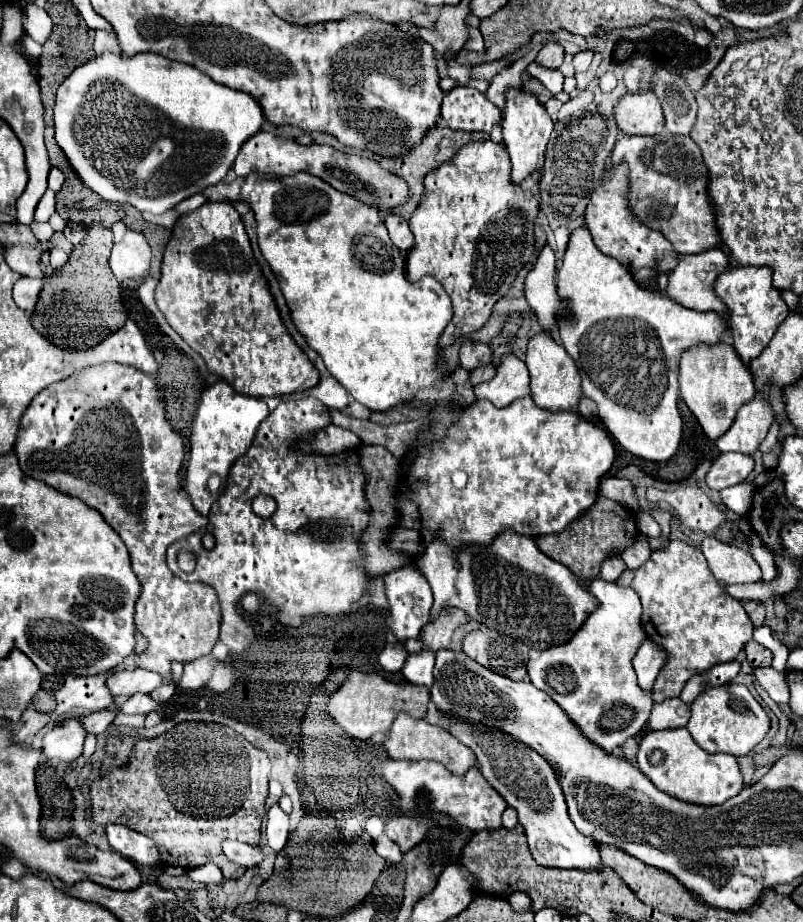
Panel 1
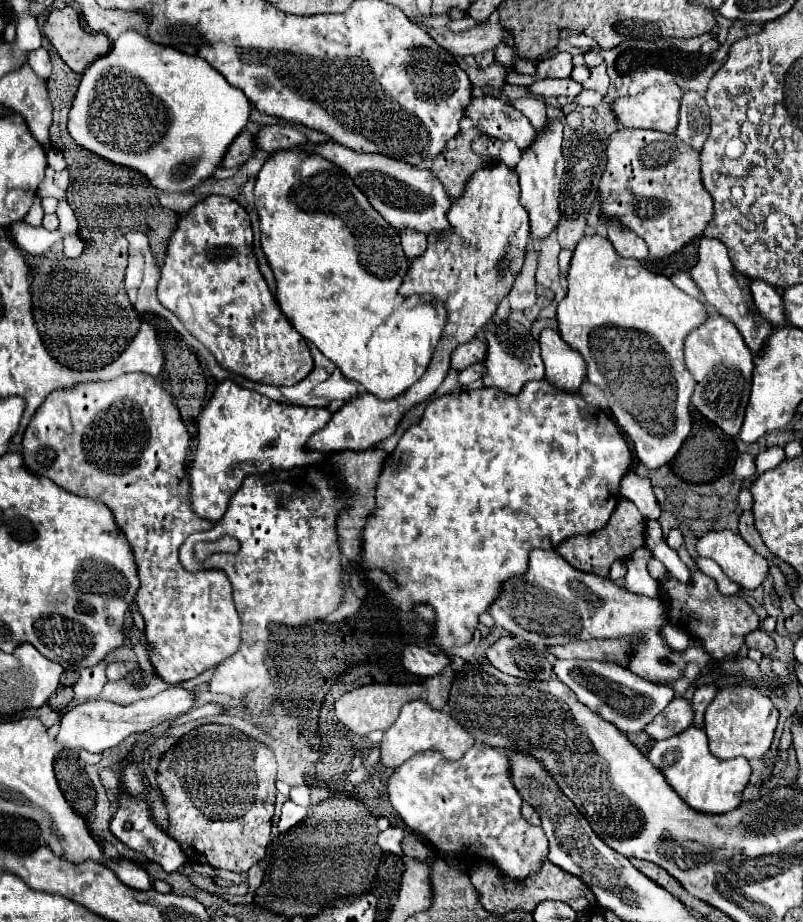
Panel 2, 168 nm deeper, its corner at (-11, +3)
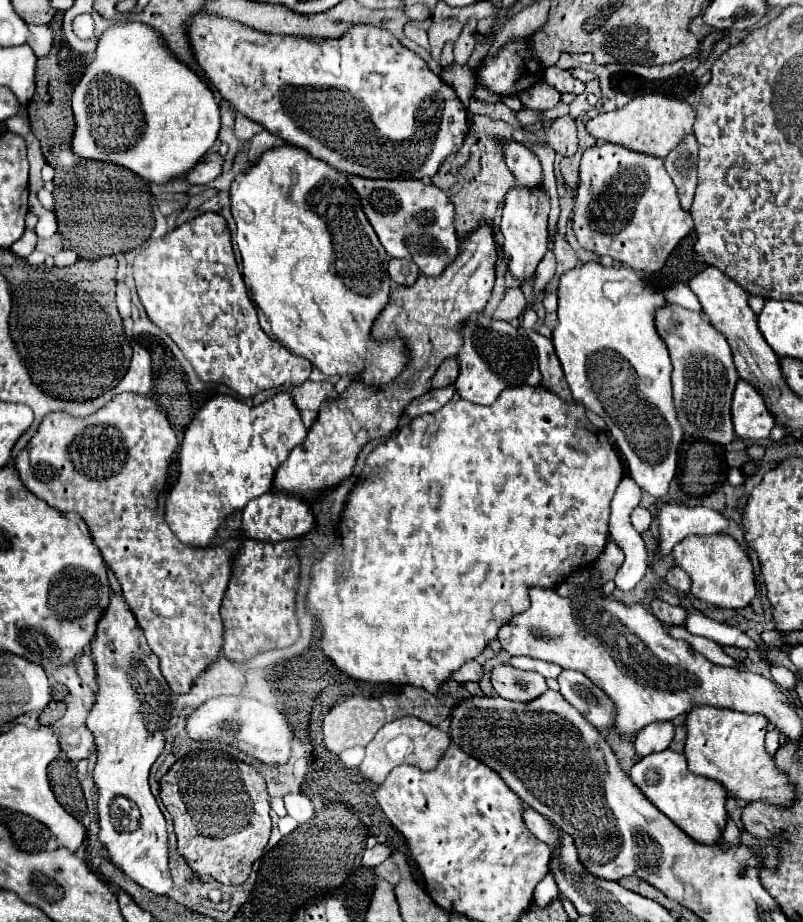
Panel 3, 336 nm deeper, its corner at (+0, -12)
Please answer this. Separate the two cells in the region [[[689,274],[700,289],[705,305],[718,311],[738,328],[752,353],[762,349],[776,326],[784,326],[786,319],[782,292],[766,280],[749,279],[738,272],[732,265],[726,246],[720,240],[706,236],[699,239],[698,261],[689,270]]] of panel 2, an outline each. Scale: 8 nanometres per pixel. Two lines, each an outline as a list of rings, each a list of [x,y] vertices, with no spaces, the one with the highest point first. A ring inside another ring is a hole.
[[[703,236],[699,239],[699,255],[696,265],[689,270],[692,281],[700,289],[701,297],[708,308],[718,311],[740,331],[744,343],[752,353],[759,352],[773,332],[773,327],[760,316],[754,305],[749,287],[749,278],[738,272],[729,258],[726,246],[716,238]]]
[[[749,279],[749,287],[760,316],[763,316],[773,329],[784,326],[786,319],[782,292],[761,279]]]

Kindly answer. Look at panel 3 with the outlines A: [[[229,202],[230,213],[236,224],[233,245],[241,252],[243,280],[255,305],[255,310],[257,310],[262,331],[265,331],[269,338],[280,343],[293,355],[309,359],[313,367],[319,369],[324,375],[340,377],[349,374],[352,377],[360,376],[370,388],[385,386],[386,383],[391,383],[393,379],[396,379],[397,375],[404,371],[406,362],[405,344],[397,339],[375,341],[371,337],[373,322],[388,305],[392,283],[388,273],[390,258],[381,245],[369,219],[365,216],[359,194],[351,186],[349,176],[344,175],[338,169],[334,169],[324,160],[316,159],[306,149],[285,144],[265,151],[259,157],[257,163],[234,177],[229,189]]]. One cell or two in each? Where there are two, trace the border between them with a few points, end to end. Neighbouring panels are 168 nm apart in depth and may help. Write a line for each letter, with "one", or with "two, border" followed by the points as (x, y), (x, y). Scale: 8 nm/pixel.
A: one

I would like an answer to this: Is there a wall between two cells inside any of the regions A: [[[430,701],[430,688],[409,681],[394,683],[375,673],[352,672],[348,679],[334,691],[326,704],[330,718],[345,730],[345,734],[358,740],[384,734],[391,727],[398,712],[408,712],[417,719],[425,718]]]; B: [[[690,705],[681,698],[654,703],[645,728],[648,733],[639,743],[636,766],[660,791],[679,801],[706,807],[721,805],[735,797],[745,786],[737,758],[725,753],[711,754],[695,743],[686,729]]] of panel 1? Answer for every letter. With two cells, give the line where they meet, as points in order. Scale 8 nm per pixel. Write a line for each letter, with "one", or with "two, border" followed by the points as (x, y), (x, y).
A: one
B: two, border (685, 728), (675, 727), (648, 730)

